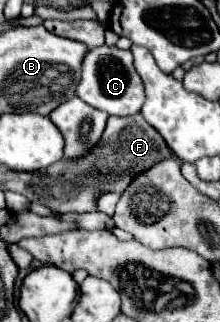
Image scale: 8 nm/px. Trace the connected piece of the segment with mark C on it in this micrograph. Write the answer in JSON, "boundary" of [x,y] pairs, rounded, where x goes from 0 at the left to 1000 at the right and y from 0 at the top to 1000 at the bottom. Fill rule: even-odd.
{"boundary":[[[486,140],[414,152],[386,171],[368,258],[350,264],[350,301],[495,357],[586,363],[586,357],[632,351],[659,320],[659,270],[632,227],[605,208],[595,158],[559,158],[559,152],[486,146]]]}

